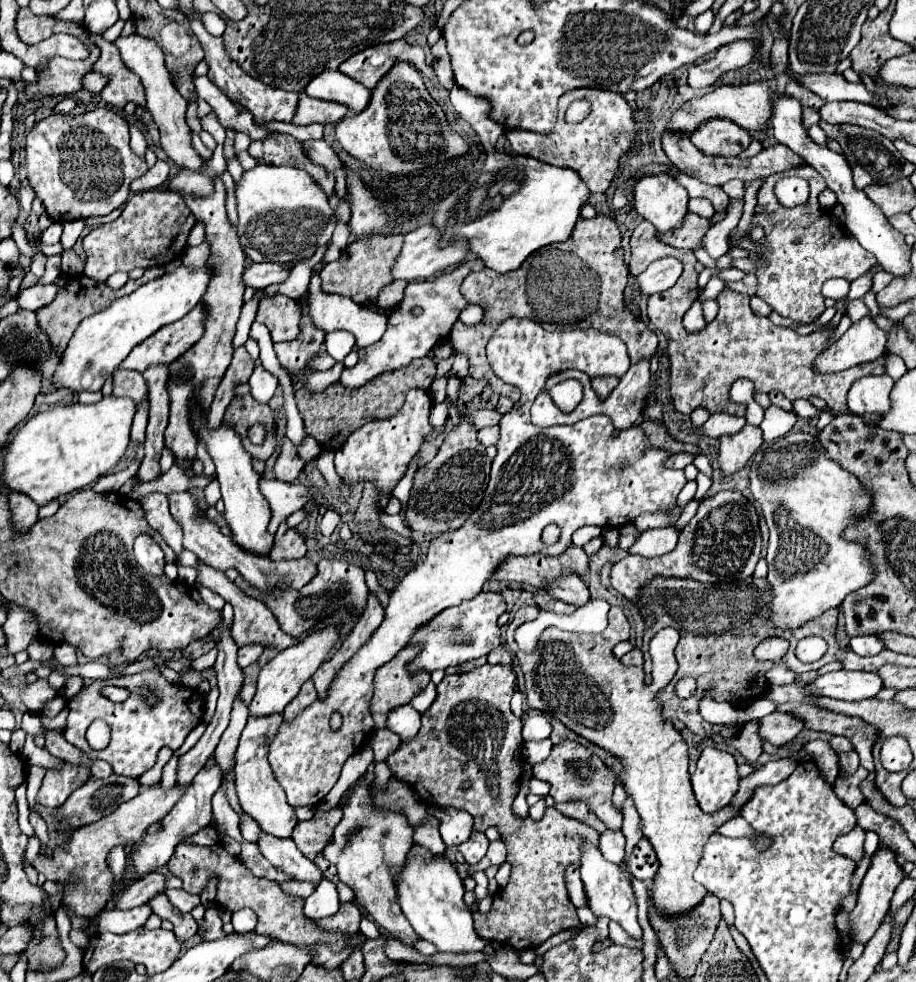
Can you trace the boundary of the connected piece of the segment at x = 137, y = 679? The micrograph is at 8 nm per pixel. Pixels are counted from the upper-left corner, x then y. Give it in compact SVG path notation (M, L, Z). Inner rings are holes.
M142 671L128 677L94 681L70 701L68 709L70 709L68 725L64 729L66 741L82 749L92 759L108 761L114 773L138 779L144 771L148 771L156 763L156 753L162 747L170 747L172 751L176 751L184 743L186 735L202 721L204 699L202 699L202 693L196 689L188 689L184 685L172 685L156 671ZM106 685L126 687L126 689L132 689L132 693L124 703L114 703L100 693L100 689ZM144 689L150 689L150 693L156 695L156 703L148 703L148 697L142 693ZM96 719L106 721L110 725L110 735L112 735L108 747L102 751L96 751L86 743L86 729Z

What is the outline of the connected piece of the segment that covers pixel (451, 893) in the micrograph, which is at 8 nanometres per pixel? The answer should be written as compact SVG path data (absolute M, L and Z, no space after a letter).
M438 855L438 857L432 857L430 863L422 863L422 859L410 859L402 873L400 873L400 879L398 879L398 893L400 893L400 907L402 907L402 913L406 915L406 919L410 921L410 925L414 927L414 931L436 945L436 949L440 953L472 953L472 951L482 951L486 947L486 943L489 940L480 939L478 933L474 931L474 925L472 925L472 913L470 913L470 907L464 903L464 885L462 885L462 879L460 875L456 873L454 865L444 857L444 855Z

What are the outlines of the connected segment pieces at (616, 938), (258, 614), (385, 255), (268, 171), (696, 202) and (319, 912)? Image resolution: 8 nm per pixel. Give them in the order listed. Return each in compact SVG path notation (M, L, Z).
M610 921L610 941L612 941L612 943L616 943L616 945L626 945L626 947L642 949L642 943L640 943L640 941L630 939L630 937L626 935L626 931L624 931L618 923L614 923L614 921Z
M198 559L198 565L196 565L196 573L198 573L198 583L202 587L208 587L210 591L218 593L226 603L230 603L234 607L234 623L232 623L232 637L234 641L242 647L242 645L248 645L248 643L262 643L266 647L278 647L278 649L286 649L294 643L298 643L298 639L286 635L280 627L278 627L278 621L274 619L274 615L270 613L270 609L264 607L262 601L258 599L250 599L250 595L246 595L240 587L236 587L226 575L224 571L220 569L214 569L214 567L206 567L206 563L202 563L202 559Z
M392 235L392 237L380 237L380 239L362 239L350 243L340 259L325 265L320 272L322 279L322 289L332 291L338 295L346 295L354 299L358 305L366 305L372 299L378 297L378 293L394 281L390 275L390 267L394 265L394 259L398 259L400 249L402 249L402 235Z
M256 165L246 171L236 187L238 197L238 237L246 257L254 263L274 261L290 263L312 257L318 247L324 247L334 231L336 219L328 205L328 197L314 179L294 167Z
M690 199L688 209L690 209L692 213L696 213L696 215L704 217L704 219L710 219L710 217L716 213L716 211L714 211L714 207L712 207L706 199Z
M322 879L322 883L316 887L316 891L306 899L304 903L304 915L312 919L322 919L328 915L334 915L340 909L338 891L336 885L328 879Z

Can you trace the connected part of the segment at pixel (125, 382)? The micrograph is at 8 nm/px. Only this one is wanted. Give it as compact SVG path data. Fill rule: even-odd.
M116 369L114 375L112 375L112 381L114 381L112 395L130 397L130 399L136 401L136 405L148 395L148 387L144 383L144 377L138 371L130 371L130 369L120 371L120 369Z

